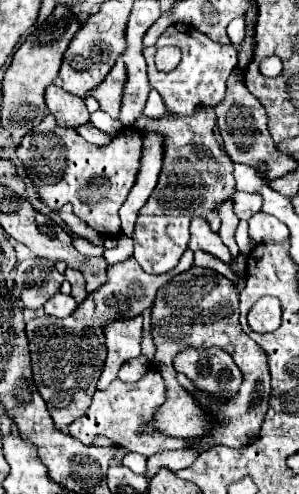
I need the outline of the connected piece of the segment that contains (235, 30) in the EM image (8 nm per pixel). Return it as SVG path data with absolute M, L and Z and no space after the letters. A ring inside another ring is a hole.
M234 18L230 24L228 24L228 38L230 38L230 44L240 48L242 42L244 42L244 36L246 36L246 24L244 24L244 18Z

